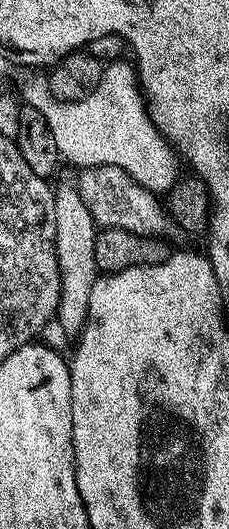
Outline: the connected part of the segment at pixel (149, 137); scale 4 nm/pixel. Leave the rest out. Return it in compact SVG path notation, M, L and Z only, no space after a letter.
M106 62L101 72L99 85L95 85L95 93L87 93L87 97L70 103L56 99L49 88L48 78L44 74L37 75L25 83L24 102L30 107L39 109L39 113L45 115L47 129L51 129L51 137L55 137L55 145L66 164L68 162L74 163L77 169L118 167L123 169L123 173L130 175L139 185L143 185L154 193L168 193L176 185L177 180L182 178L182 160L150 121L145 96L142 95L137 82L137 68L132 62Z

